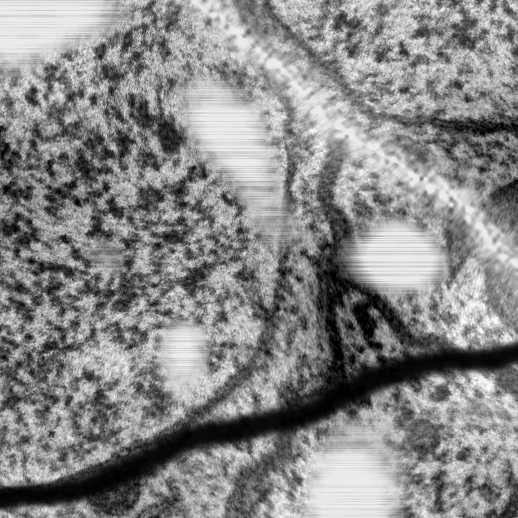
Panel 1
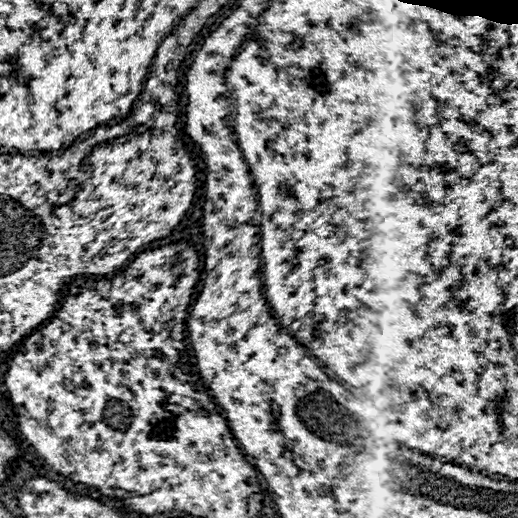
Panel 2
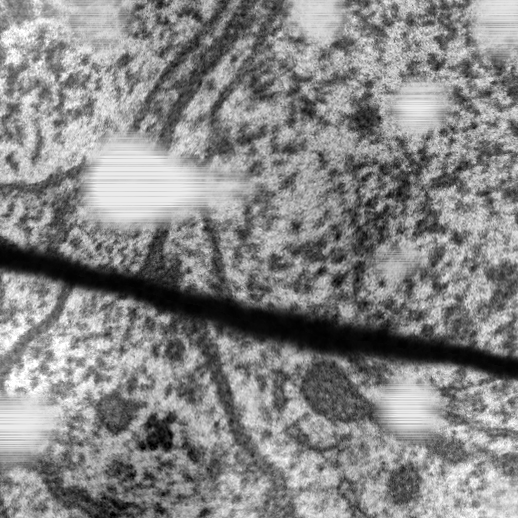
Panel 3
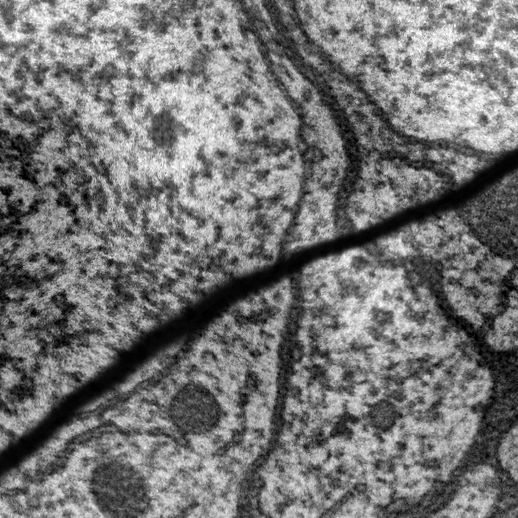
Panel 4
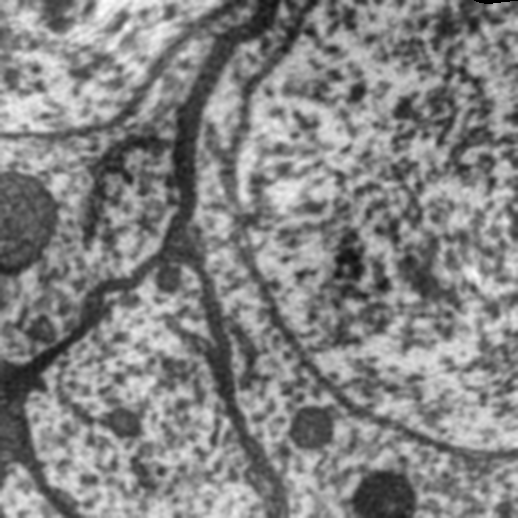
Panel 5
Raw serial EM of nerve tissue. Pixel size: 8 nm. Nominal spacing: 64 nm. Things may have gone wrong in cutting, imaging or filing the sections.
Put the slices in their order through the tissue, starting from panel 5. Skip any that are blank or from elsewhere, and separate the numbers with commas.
5, 1, 4, 3, 2

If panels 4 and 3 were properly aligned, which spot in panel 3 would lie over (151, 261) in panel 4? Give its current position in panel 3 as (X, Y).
(375, 249)

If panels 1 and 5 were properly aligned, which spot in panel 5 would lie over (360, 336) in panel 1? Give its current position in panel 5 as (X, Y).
(176, 284)

